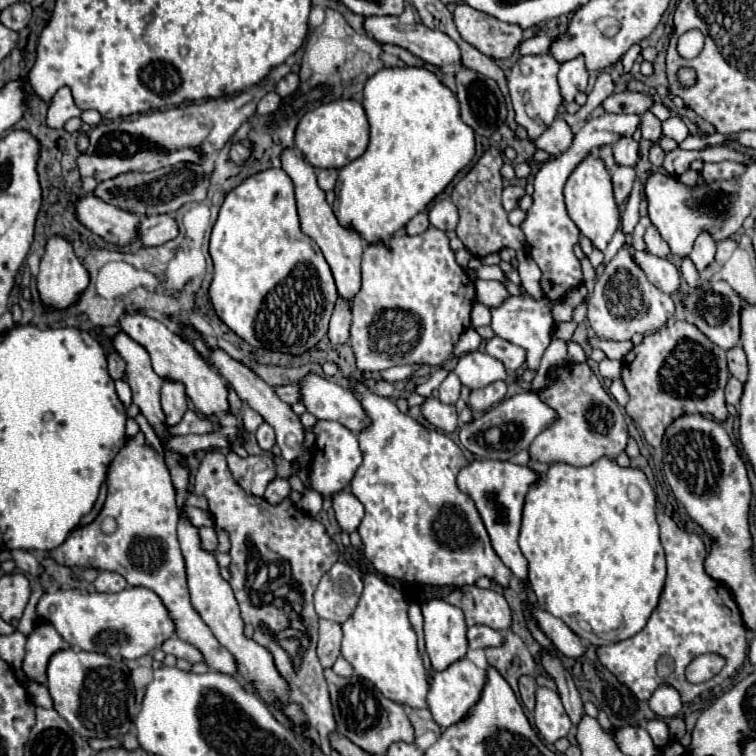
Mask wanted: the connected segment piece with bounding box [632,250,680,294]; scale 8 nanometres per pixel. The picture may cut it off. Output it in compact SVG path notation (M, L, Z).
M634 250L632 260L644 270L646 278L656 288L660 288L666 294L678 292L678 288L680 288L680 270L670 260L662 260L658 256L650 254L648 250L642 250L642 252Z

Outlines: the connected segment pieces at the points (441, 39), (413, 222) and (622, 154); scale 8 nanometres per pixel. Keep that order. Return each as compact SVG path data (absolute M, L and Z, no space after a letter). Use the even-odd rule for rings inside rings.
M384 16L384 18L366 18L364 30L376 42L388 42L388 44L406 48L410 54L414 54L416 58L420 58L426 64L436 66L438 70L442 70L442 66L460 66L462 64L456 42L452 38L448 38L444 32L430 30L424 24L400 24L400 20L396 16Z
M420 212L420 214L416 214L414 218L410 218L404 228L406 228L406 232L408 232L410 236L414 236L414 234L422 234L428 226L430 226L428 214L426 214L426 212Z
M620 138L614 144L614 158L620 166L636 166L636 162L638 162L638 142L634 138Z

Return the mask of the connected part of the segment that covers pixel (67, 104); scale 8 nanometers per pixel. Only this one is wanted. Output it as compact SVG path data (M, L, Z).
M64 86L56 92L52 102L48 104L48 126L62 128L66 120L70 120L74 116L80 116L80 114L82 114L82 110L74 104L70 88Z

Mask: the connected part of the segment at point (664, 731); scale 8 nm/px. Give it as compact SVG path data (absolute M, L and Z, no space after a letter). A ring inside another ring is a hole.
M656 718L648 722L647 724L647 731L652 737L653 741L657 745L666 744L663 742L662 738L668 738L670 740L668 726L662 719Z

